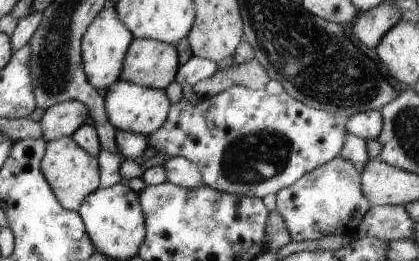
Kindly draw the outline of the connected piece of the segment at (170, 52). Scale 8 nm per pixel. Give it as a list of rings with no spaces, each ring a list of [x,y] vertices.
[[[134,38],[120,79],[144,88],[165,90],[175,81],[180,66],[178,49],[174,45],[150,38]]]

